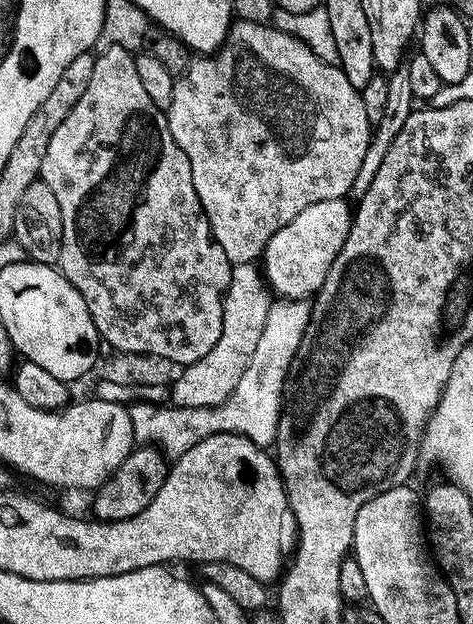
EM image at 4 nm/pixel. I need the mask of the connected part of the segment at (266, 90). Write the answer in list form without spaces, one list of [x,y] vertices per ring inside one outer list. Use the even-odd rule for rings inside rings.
[[[236,19],[232,23],[225,39],[227,44],[238,44],[245,49],[239,64],[232,66],[231,76],[227,76],[225,65],[218,64],[215,60],[199,60],[196,62],[195,68],[193,64],[186,69],[187,80],[179,78],[174,81],[171,101],[165,109],[169,130],[173,134],[177,146],[181,146],[181,150],[185,150],[185,158],[189,158],[189,166],[193,170],[193,190],[197,190],[197,198],[200,206],[203,207],[203,215],[206,216],[211,227],[211,235],[215,237],[215,243],[221,246],[221,250],[225,250],[232,266],[258,261],[273,234],[276,234],[279,228],[292,223],[295,218],[301,216],[305,206],[313,206],[313,202],[324,202],[325,199],[346,197],[347,191],[354,186],[355,179],[358,178],[359,171],[362,170],[363,163],[367,160],[367,146],[371,132],[373,132],[373,125],[365,114],[360,89],[351,85],[349,78],[345,78],[342,68],[332,67],[328,61],[321,59],[311,48],[307,51],[307,86],[301,88],[297,80],[289,78],[289,72],[271,66],[253,46],[249,46],[249,42],[251,42],[249,38],[253,38],[257,34],[257,30],[249,30],[249,26],[243,26],[243,28],[238,28],[238,26],[241,26],[241,19]],[[243,92],[247,92],[247,96],[251,96],[251,100],[267,100],[267,104],[259,104],[259,108],[263,108],[263,112],[259,112],[259,116],[255,116],[255,112],[251,112],[251,108],[239,108],[239,101],[243,100]]]

